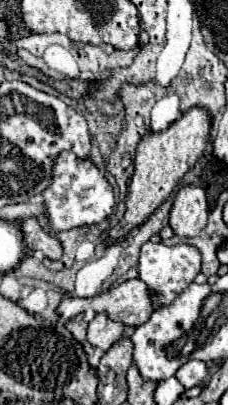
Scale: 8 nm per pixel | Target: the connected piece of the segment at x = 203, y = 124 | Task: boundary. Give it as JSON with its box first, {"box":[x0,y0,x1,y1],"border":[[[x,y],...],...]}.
{"box":[103,108,211,244],"border":[[[191,108],[175,124],[171,124],[165,132],[161,134],[147,132],[141,138],[137,152],[135,152],[135,174],[129,184],[125,216],[115,228],[109,230],[109,236],[107,240],[103,240],[103,244],[113,244],[125,238],[133,228],[139,228],[165,202],[165,198],[177,188],[183,176],[201,160],[205,146],[209,142],[209,132],[211,132],[209,114],[203,108]]]}

